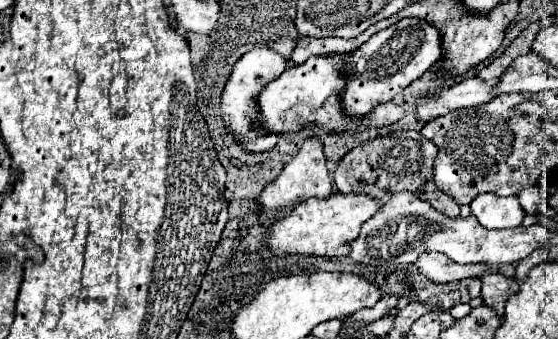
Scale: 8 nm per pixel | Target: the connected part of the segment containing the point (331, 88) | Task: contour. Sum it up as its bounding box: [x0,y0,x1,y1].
[253,55,405,135]

